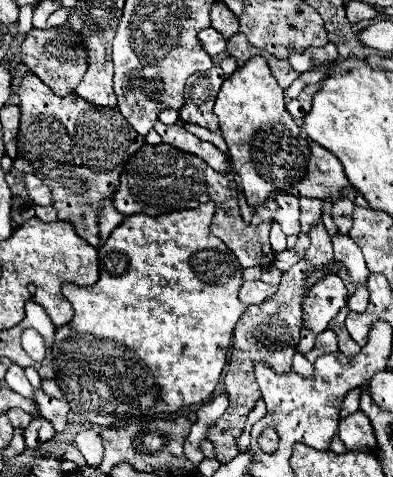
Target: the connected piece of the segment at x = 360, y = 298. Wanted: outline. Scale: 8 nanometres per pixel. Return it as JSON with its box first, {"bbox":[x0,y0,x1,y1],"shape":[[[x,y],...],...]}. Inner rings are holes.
{"bbox":[349,286,369,312],"shape":[[[359,286],[351,296],[349,296],[349,308],[353,312],[365,312],[367,306],[369,306],[369,292],[365,286]]]}

